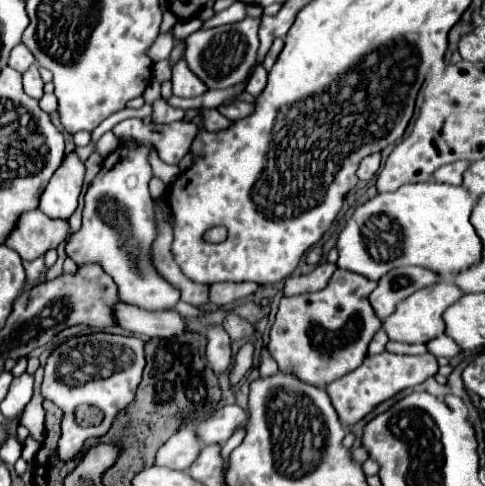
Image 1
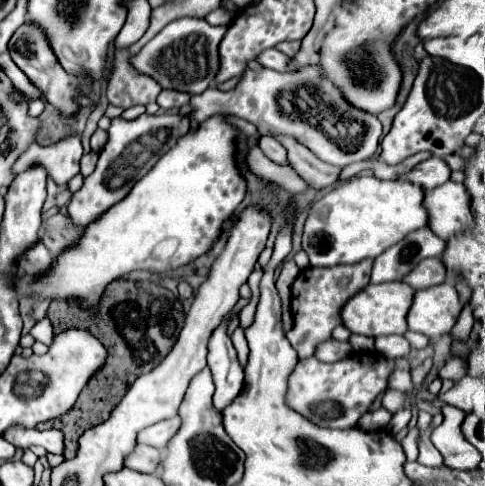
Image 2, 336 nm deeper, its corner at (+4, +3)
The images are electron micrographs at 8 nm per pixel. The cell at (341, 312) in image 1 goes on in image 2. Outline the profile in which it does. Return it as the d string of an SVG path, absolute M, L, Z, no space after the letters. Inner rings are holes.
M364 259L354 265L336 265L336 267L306 267L300 271L292 285L292 317L294 327L288 331L288 341L296 349L300 359L312 357L318 343L332 337L332 329L340 325L340 307L364 289L370 283L372 259Z

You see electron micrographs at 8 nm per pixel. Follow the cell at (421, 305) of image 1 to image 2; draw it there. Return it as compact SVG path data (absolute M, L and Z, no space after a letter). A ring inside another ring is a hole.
M388 281L388 283L368 283L360 293L344 303L342 309L342 325L350 333L366 335L366 337L380 337L380 335L404 335L406 333L406 313L412 303L414 289L402 281Z

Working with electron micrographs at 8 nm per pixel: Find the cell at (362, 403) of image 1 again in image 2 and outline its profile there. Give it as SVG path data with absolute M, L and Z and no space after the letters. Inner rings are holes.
M358 353L352 357L346 357L336 363L324 363L316 357L300 359L292 371L292 377L288 379L288 391L286 391L286 403L296 413L304 415L312 423L320 427L354 427L358 419L368 411L372 401L388 387L388 377L394 369L408 369L408 363L404 359L386 359L380 353Z

